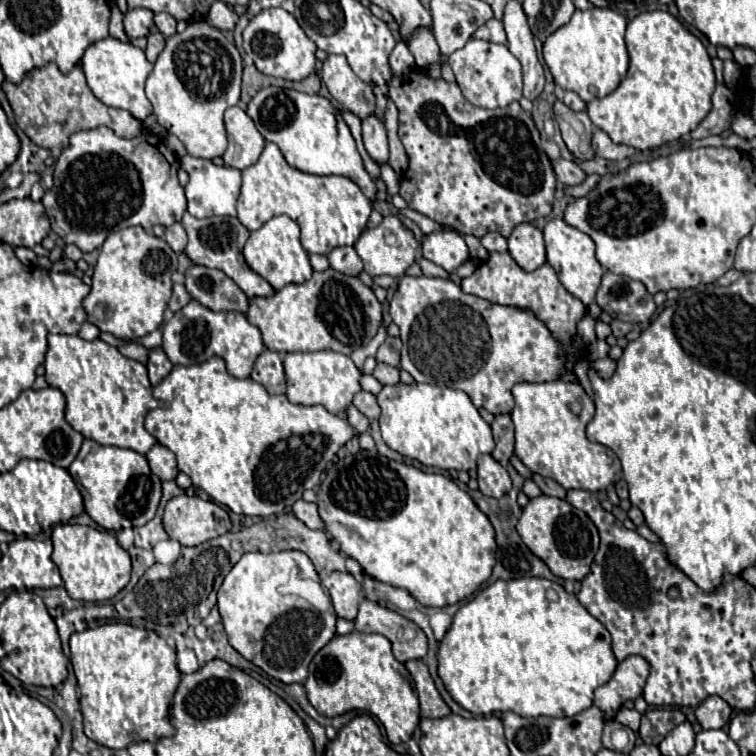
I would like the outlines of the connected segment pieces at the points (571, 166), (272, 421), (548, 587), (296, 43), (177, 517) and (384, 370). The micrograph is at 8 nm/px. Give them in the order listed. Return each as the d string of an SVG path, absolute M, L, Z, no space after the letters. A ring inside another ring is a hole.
M560 159L556 165L554 165L554 173L556 173L556 179L560 185L582 185L584 179L586 179L586 173L572 161L566 161L566 159Z
M212 357L202 365L176 365L172 373L154 387L154 397L164 401L166 407L146 415L146 431L176 455L178 469L184 471L196 487L204 489L216 503L222 503L240 515L268 517L290 509L302 499L306 489L320 483L320 473L336 457L340 447L356 437L356 431L346 419L320 405L292 405L286 395L270 395L252 379L228 375L220 357Z
M540 577L496 581L494 585L480 591L472 601L468 601L466 605L462 605L456 611L452 627L448 629L446 637L440 641L440 651L438 651L438 673L440 673L448 693L454 697L456 703L460 703L464 709L468 709L474 715L488 715L488 713L496 713L496 711L514 711L522 717L540 717L540 715L574 717L592 705L594 689L604 685L612 677L612 673L616 671L616 665L618 665L618 661L612 653L612 637L610 637L608 629L600 621L596 621L596 617L592 617L588 613L588 609L584 609L584 605L580 605L576 595L566 593L566 589L562 585L548 581L548 579L540 579Z
M282 7L264 9L250 19L248 27L244 29L244 51L252 57L258 71L270 77L302 81L304 77L314 73L316 45L306 37L298 21Z
M184 493L168 501L164 509L164 529L170 539L194 547L226 535L232 529L232 521L222 505Z
M378 363L372 375L382 383L382 385L396 385L398 383L398 369L390 367L386 363Z

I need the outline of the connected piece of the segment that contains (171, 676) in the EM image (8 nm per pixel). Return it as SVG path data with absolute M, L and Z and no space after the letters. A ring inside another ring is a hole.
M106 623L96 629L86 629L70 637L72 667L80 689L80 711L84 715L84 733L98 745L110 749L126 749L130 743L150 741L160 737L172 737L176 729L168 721L168 707L182 673L176 669L176 651L166 639L154 631L138 629L126 623Z

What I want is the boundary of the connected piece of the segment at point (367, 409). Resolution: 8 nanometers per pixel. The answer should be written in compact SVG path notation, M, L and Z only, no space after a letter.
M366 391L356 393L356 397L352 399L352 405L354 405L358 411L362 411L368 419L378 419L378 411L376 411L378 403L376 403L376 397L374 397L372 393L366 393Z

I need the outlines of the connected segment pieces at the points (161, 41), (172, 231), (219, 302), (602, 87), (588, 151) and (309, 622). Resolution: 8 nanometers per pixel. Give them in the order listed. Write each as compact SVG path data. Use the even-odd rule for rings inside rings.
M156 33L156 35L148 35L148 47L146 47L146 57L150 63L156 61L156 57L160 55L160 51L164 49L166 45L166 37L162 33Z
M174 223L166 229L166 235L164 235L166 243L176 251L176 253L182 253L186 243L188 243L188 237L186 237L186 231L182 227L182 223Z
M192 265L186 271L186 289L192 299L212 311L238 311L248 309L244 291L220 269Z
M576 9L570 23L554 31L544 41L544 61L554 77L554 83L566 91L578 93L586 103L594 99L590 87L596 89L598 97L612 93L628 71L628 51L624 45L626 19L612 9Z
M562 101L554 103L554 119L560 127L562 139L568 145L568 149L578 157L578 159L592 159L594 149L590 145L592 139L592 121L590 117L580 111L568 109Z
M280 551L280 553L244 553L232 571L224 577L222 587L218 589L218 609L228 635L230 645L256 667L266 671L270 677L280 679L282 683L304 683L308 677L308 665L312 657L336 635L336 613L334 609L318 611L306 599L298 595L278 593L278 585L286 583L290 573L300 567L300 561L308 561L308 555L302 551Z

